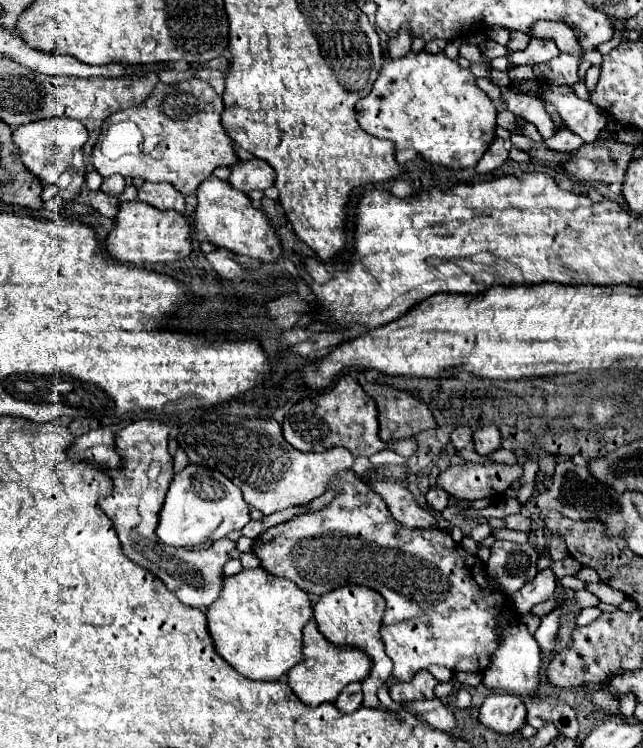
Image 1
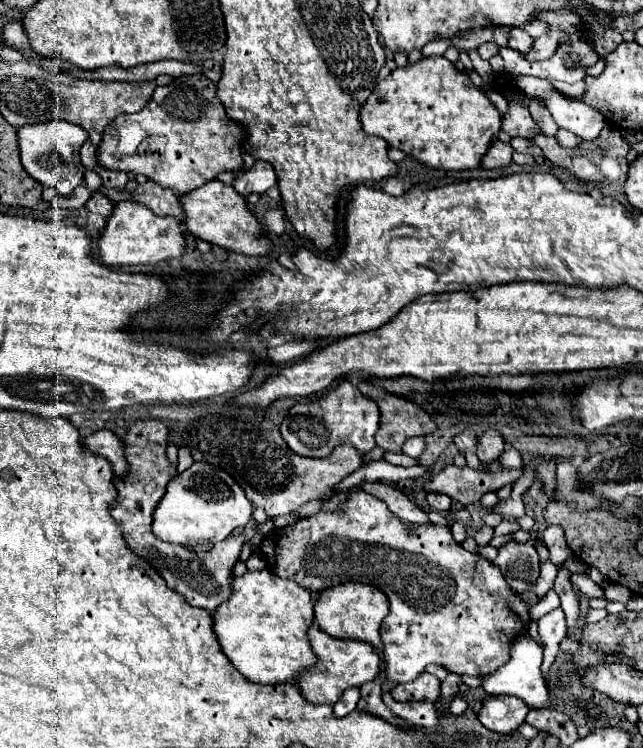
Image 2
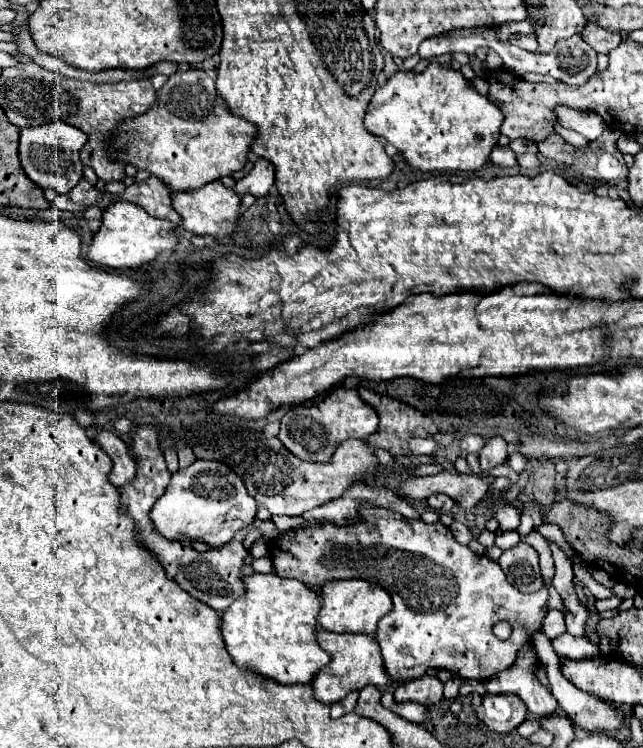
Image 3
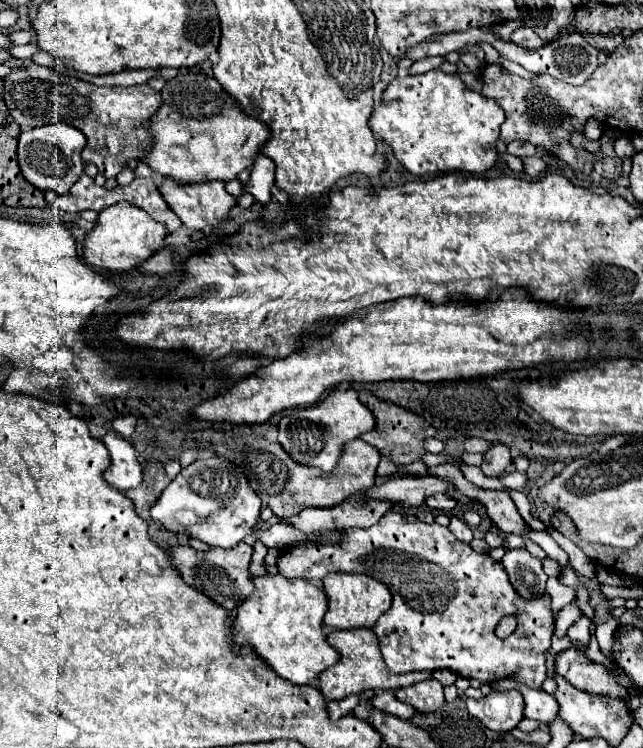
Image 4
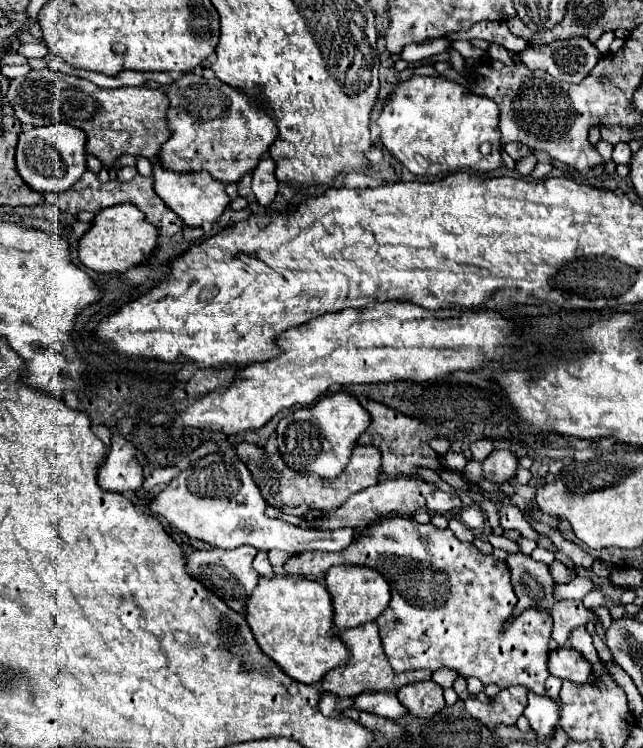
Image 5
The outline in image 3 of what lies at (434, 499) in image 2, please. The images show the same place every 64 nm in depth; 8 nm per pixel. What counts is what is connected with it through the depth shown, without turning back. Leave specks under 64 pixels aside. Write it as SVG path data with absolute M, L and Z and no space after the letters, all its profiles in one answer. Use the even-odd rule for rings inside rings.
M432 494L426 502L436 512L450 512L452 506L454 506L454 500L448 498L448 496L444 496L444 494Z

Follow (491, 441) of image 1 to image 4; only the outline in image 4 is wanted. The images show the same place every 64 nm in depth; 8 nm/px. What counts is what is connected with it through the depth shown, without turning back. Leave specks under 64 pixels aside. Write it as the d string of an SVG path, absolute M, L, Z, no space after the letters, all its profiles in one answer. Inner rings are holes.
M492 444L488 448L488 452L484 454L484 462L482 462L482 472L488 478L502 478L508 472L508 466L512 464L512 454L508 450L508 446L504 444Z

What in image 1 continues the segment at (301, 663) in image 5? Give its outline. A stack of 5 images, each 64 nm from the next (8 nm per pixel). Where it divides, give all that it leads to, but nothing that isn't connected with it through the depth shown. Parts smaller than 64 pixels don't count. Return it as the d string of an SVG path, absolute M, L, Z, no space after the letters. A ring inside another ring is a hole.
M264 568L256 570L242 570L236 576L224 578L224 588L220 598L208 608L208 626L210 636L214 640L214 646L218 654L242 676L250 680L260 682L276 682L284 678L296 664L304 660L302 652L302 628L312 618L312 606L308 600L308 594L300 590L294 582L288 582L286 578L278 578L268 574Z

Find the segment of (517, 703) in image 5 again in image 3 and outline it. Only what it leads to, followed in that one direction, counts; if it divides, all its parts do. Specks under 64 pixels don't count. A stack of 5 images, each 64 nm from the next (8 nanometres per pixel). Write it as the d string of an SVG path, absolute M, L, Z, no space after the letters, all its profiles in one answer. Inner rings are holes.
M486 694L476 710L480 720L494 732L510 732L526 720L526 706L516 694Z

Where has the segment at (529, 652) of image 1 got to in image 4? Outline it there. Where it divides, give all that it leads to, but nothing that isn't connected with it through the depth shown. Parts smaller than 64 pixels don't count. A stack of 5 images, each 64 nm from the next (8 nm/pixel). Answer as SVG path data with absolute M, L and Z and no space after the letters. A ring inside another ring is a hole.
M502 682L500 686L494 686L496 690L510 690L516 688L522 692L526 708L524 716L530 720L536 720L542 728L550 726L558 718L558 702L554 696L546 694L544 690L532 690L528 686L520 686L520 682Z

